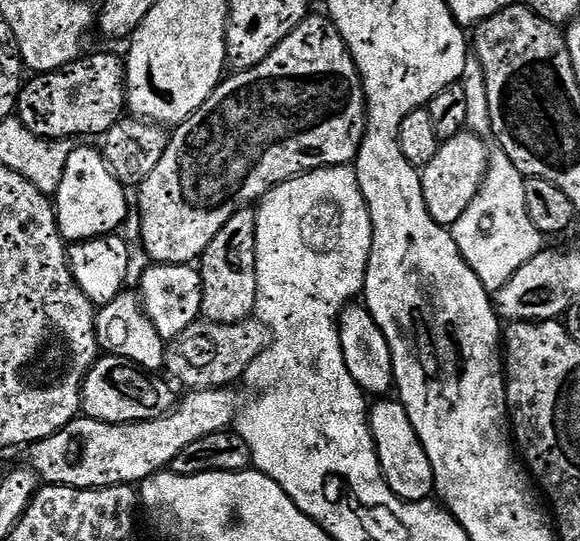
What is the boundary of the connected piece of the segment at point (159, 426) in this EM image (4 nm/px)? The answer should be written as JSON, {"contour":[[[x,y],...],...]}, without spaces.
{"contour":[[[184,394],[177,399],[171,412],[153,420],[139,420],[133,424],[107,424],[87,418],[72,420],[65,428],[50,438],[40,440],[27,449],[32,459],[31,471],[45,485],[61,484],[64,488],[113,488],[116,484],[139,485],[140,481],[156,472],[163,472],[194,442],[218,431],[216,424],[216,400],[212,394]]]}

